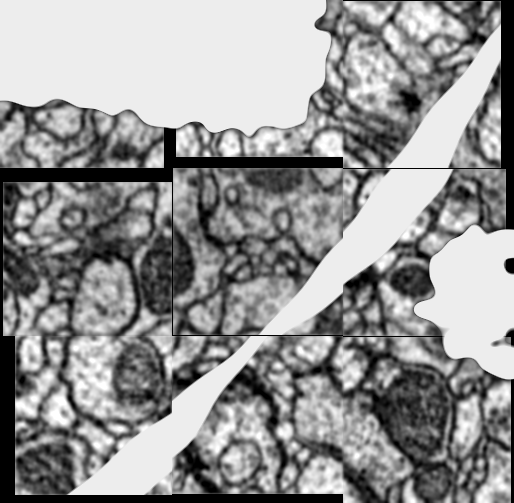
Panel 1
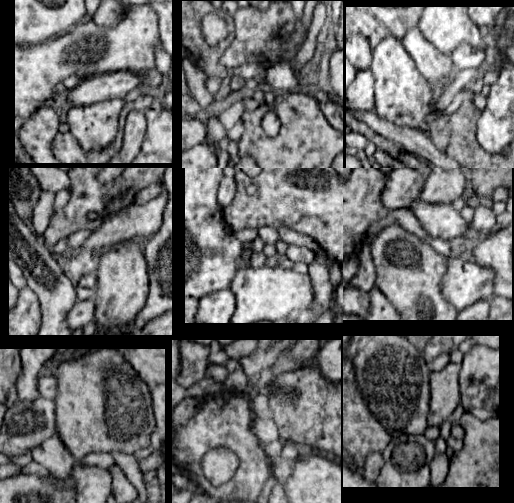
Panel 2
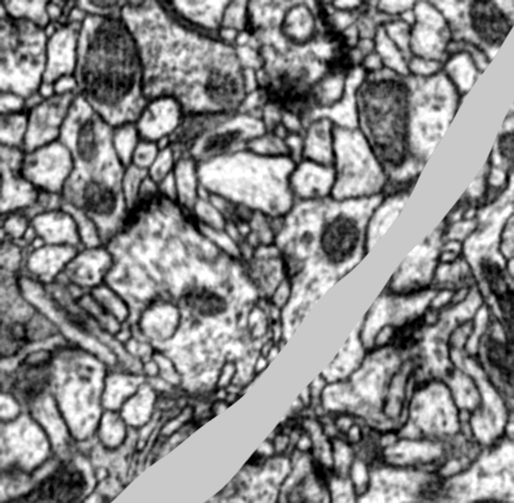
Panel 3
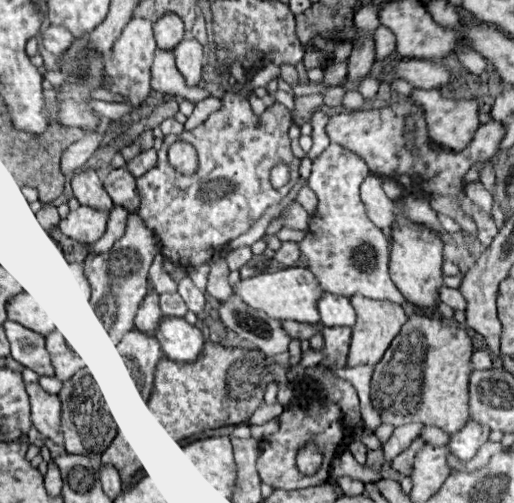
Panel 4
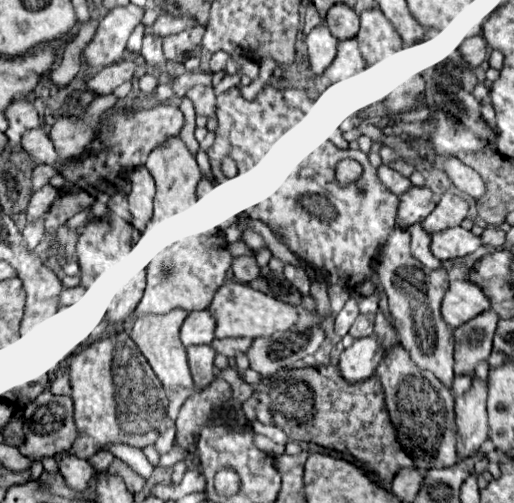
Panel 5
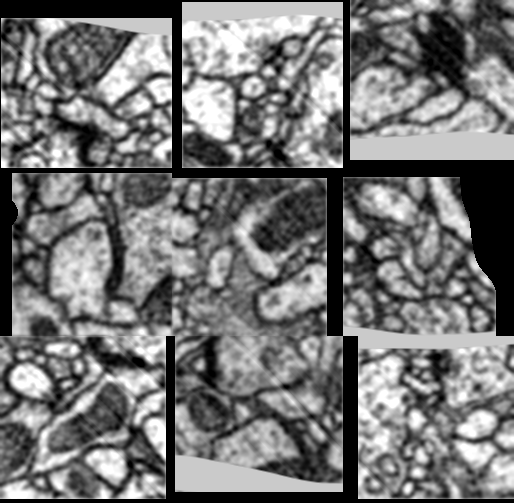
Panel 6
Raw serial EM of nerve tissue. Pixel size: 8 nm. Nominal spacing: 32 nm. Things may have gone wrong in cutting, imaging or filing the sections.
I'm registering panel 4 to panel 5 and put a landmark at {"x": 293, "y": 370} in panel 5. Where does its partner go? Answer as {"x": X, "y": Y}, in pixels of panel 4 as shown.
{"x": 247, "y": 347}

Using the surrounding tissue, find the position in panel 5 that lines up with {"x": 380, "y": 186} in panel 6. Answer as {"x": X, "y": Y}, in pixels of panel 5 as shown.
{"x": 98, "y": 33}

